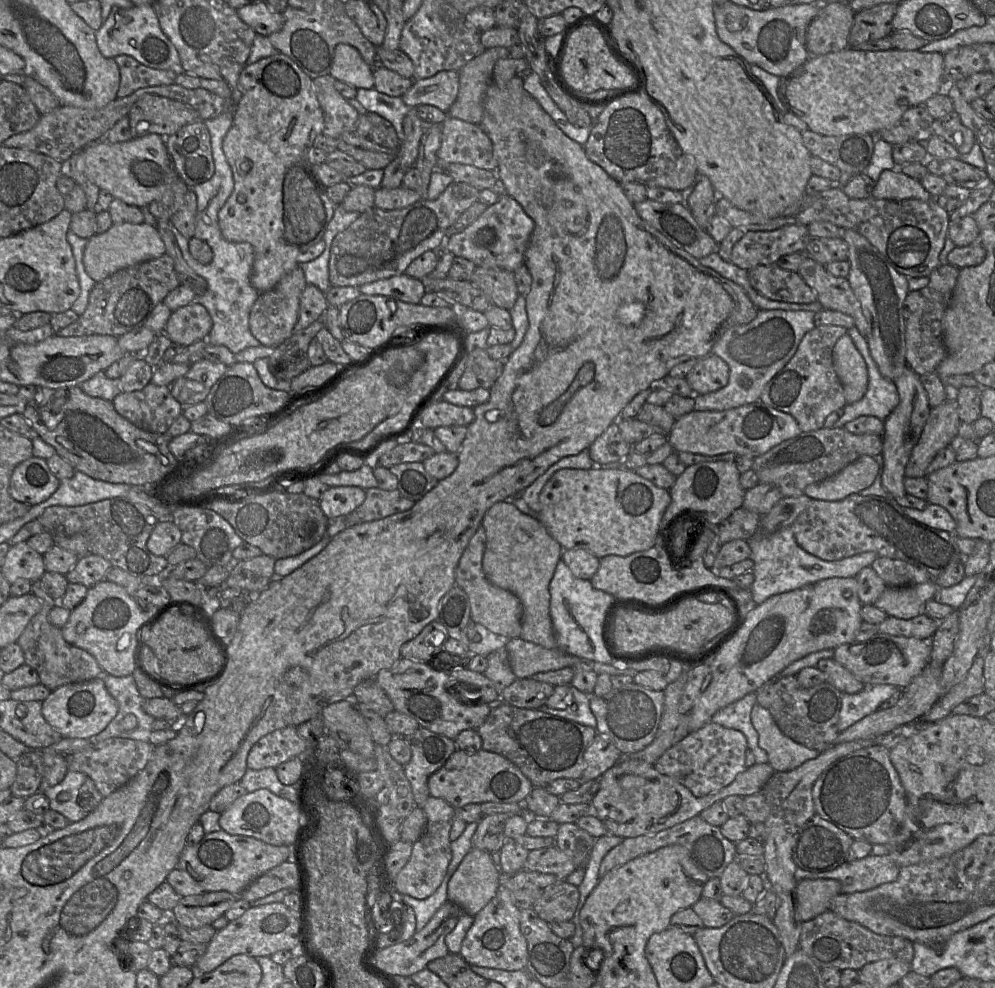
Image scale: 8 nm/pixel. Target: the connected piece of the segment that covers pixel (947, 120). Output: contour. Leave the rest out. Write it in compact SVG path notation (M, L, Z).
M954 110L932 122L933 134L952 144L960 154L968 153L974 145L975 135L964 126Z

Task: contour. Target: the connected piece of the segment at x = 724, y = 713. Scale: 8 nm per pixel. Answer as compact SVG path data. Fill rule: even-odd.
M755 692L749 693L715 713L712 721L742 732L746 736L748 749L755 756L756 764L763 764L768 763L768 755L759 746L759 735L751 722L751 711L755 704Z

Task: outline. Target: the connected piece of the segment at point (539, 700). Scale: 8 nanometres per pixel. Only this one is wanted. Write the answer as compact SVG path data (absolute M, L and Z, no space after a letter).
M516 678L501 692L501 700L525 709L540 709L553 694L554 686L533 678Z

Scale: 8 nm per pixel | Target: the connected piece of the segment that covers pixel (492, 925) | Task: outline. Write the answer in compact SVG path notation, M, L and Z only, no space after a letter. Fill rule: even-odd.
M537 871L501 873L496 896L473 917L473 924L463 940L459 955L469 965L506 971L525 970L528 961L528 945L520 929L520 910L512 902L512 893L527 887L545 889L560 881L562 880L555 875Z

